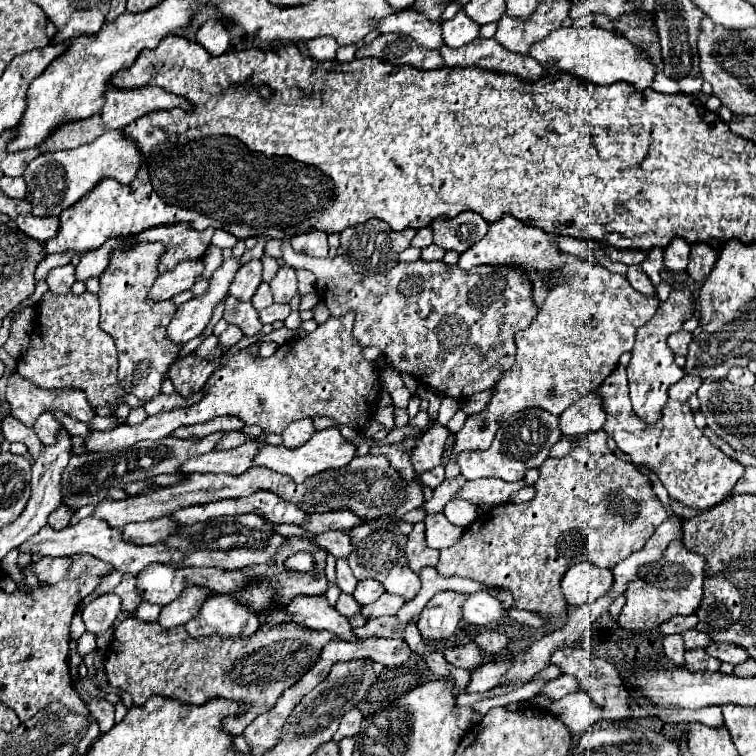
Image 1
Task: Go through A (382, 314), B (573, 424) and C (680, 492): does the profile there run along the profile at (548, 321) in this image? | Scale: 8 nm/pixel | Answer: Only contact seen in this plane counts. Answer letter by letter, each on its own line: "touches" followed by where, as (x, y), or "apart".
A: touches (532, 297)
B: touches (577, 399)
C: touches (607, 376)

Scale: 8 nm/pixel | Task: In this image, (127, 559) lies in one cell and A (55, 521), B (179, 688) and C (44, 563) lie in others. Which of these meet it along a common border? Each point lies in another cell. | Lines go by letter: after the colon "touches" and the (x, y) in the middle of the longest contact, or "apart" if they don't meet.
A: touches (54, 528)
B: apart
C: touches (50, 556)

